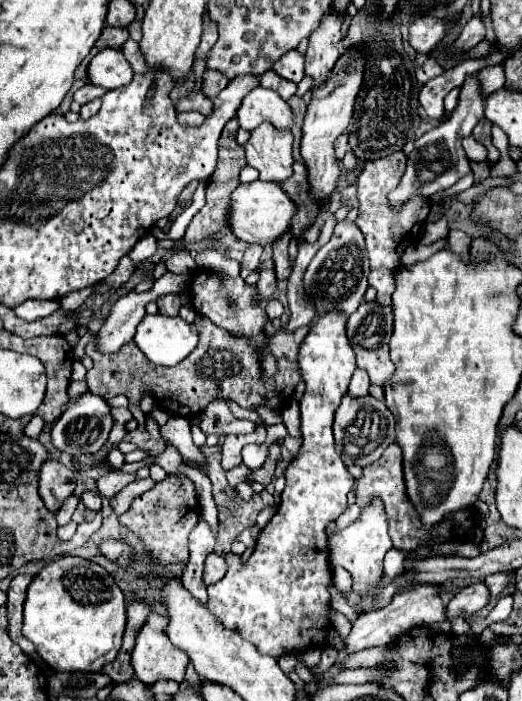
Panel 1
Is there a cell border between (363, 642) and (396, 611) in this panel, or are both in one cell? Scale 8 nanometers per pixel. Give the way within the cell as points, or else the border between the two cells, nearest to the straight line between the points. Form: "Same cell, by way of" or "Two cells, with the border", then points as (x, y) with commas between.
Same cell, by way of (383, 627)

